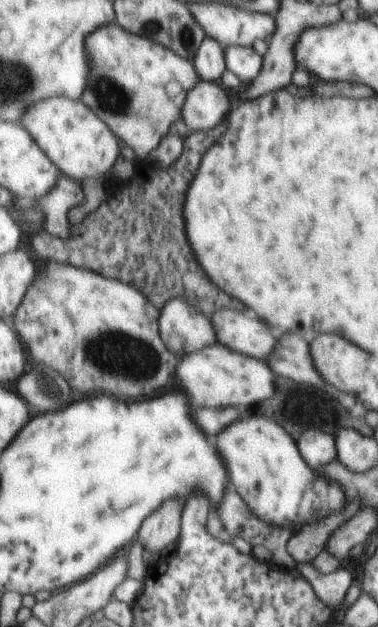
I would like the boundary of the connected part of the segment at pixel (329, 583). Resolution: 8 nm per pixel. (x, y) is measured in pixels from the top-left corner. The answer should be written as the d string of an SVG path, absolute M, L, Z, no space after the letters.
M310 564L307 566L301 565L301 572L311 580L313 588L315 588L315 594L319 596L321 602L325 602L327 608L339 608L343 598L345 598L345 592L347 588L351 586L351 574L345 572L343 568L330 572L329 574L323 574L315 571Z

